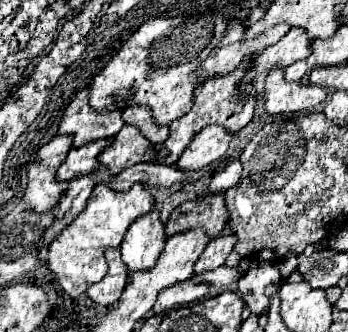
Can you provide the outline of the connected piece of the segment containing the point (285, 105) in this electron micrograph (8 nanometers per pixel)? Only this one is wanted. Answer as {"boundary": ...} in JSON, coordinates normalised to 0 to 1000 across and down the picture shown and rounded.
{"boundary":[[[790,205],[761,235],[761,331],[779,349],[813,343],[876,343],[905,331],[934,295],[940,271],[888,259],[882,247],[819,247],[813,211]]]}

